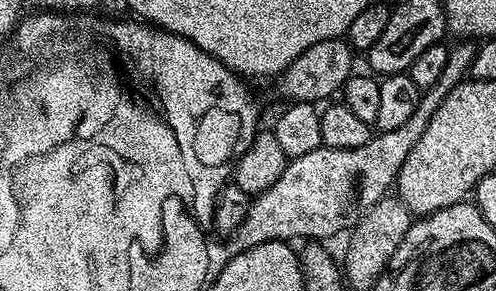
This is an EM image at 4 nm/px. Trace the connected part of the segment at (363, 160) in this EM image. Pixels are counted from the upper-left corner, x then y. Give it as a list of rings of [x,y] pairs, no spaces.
[[[461,39],[456,44],[457,46],[449,49],[447,63],[443,66],[438,81],[431,83],[431,87],[427,87],[422,92],[421,101],[415,107],[414,113],[408,117],[407,123],[403,123],[403,127],[386,133],[378,132],[376,135],[370,136],[369,141],[363,143],[363,147],[351,147],[350,149],[322,147],[310,151],[308,155],[292,158],[286,164],[283,175],[279,175],[277,182],[272,187],[267,187],[267,191],[256,194],[250,200],[247,219],[243,219],[243,223],[239,223],[237,230],[229,237],[208,242],[207,259],[210,270],[219,271],[223,267],[227,267],[227,263],[231,263],[231,259],[235,259],[235,255],[239,255],[251,247],[259,247],[263,243],[272,241],[293,243],[296,242],[296,237],[325,239],[321,237],[333,237],[336,233],[343,232],[342,234],[344,234],[346,231],[352,230],[357,220],[394,188],[399,171],[403,167],[403,159],[407,159],[407,155],[411,155],[411,147],[415,147],[415,143],[419,143],[419,135],[423,135],[423,131],[427,131],[427,123],[431,123],[431,115],[435,115],[435,111],[439,111],[439,103],[443,103],[443,99],[447,99],[447,95],[451,95],[451,91],[455,91],[455,87],[460,81],[464,81],[470,76],[473,60],[479,48],[478,42],[473,39]]]

